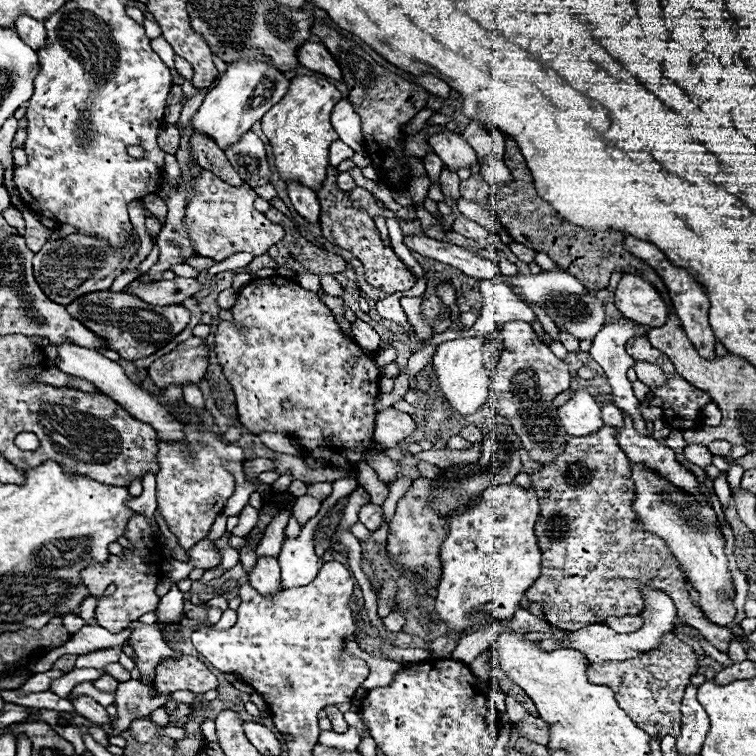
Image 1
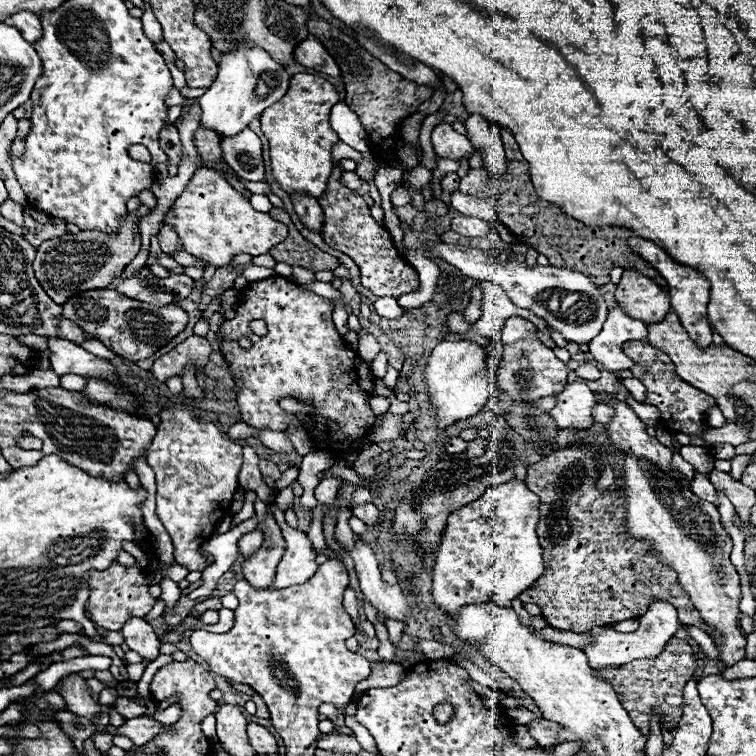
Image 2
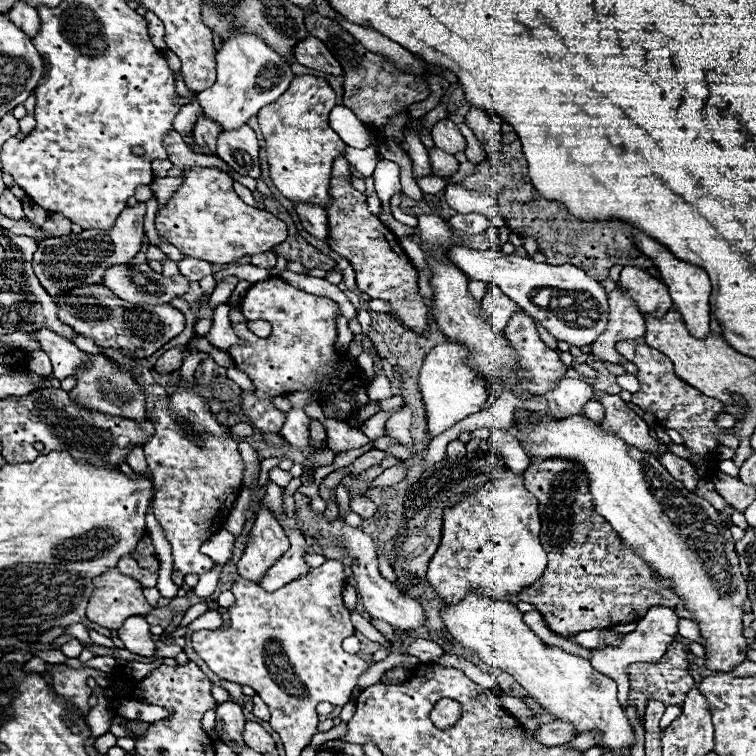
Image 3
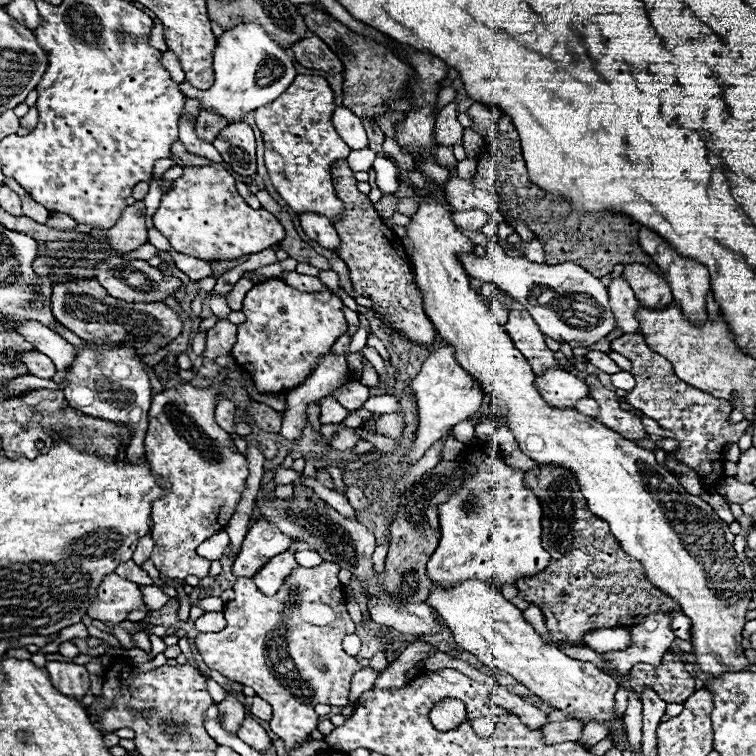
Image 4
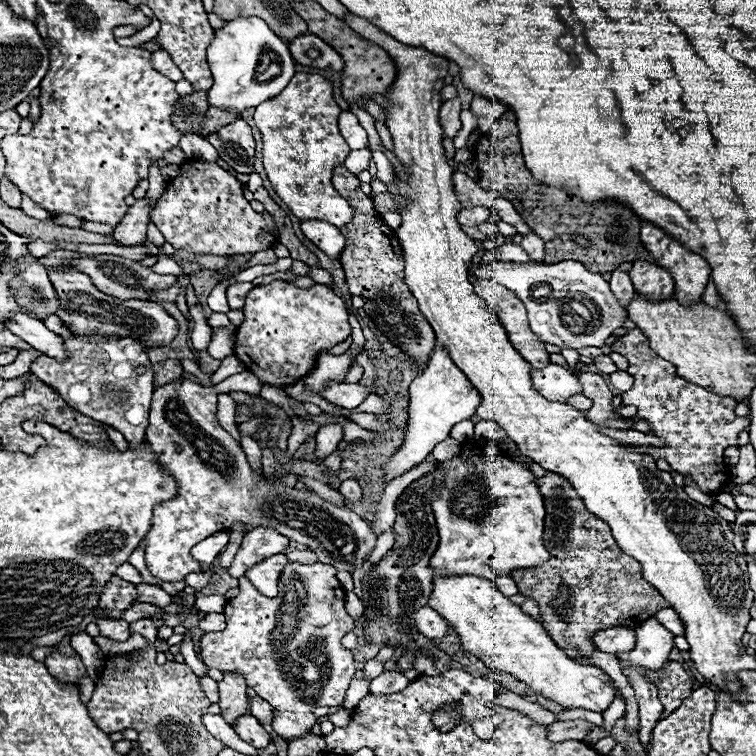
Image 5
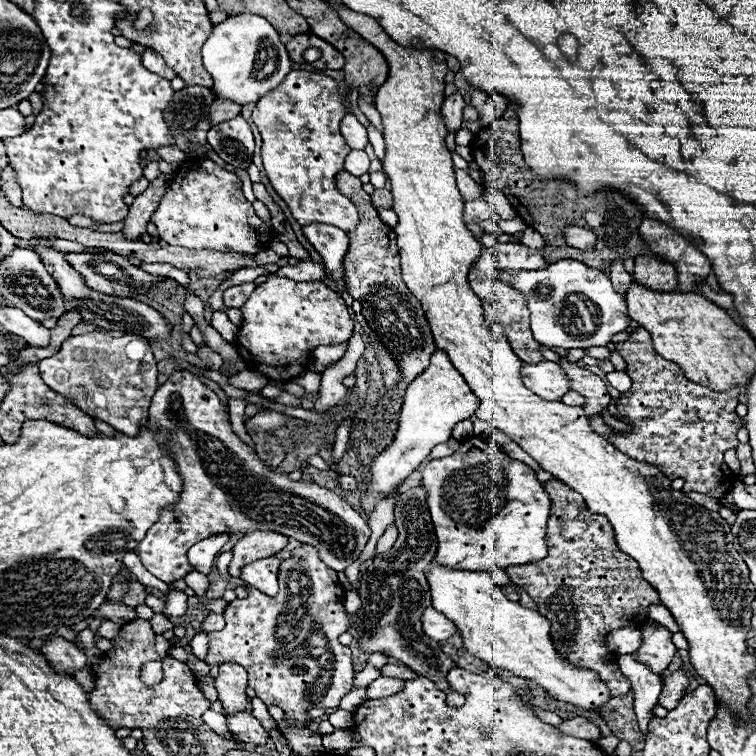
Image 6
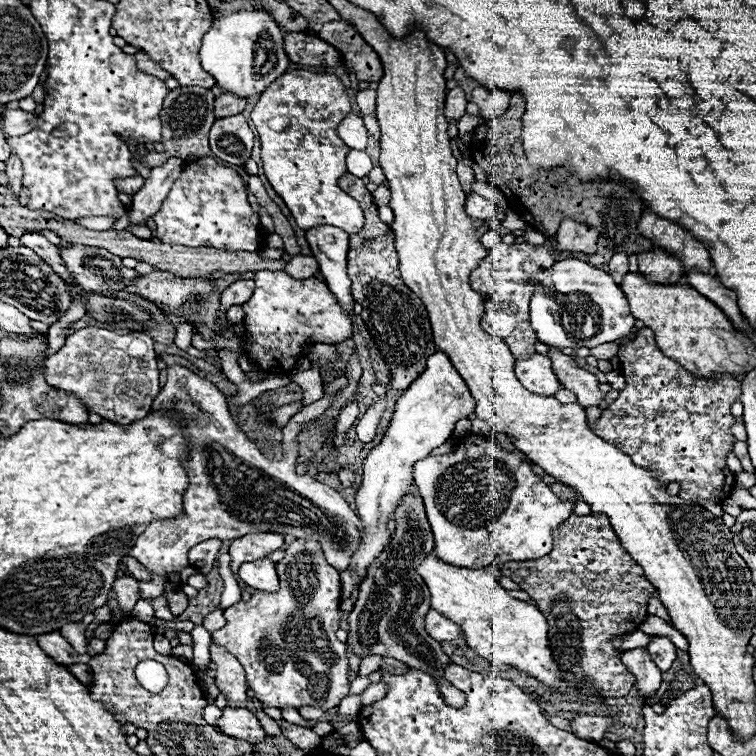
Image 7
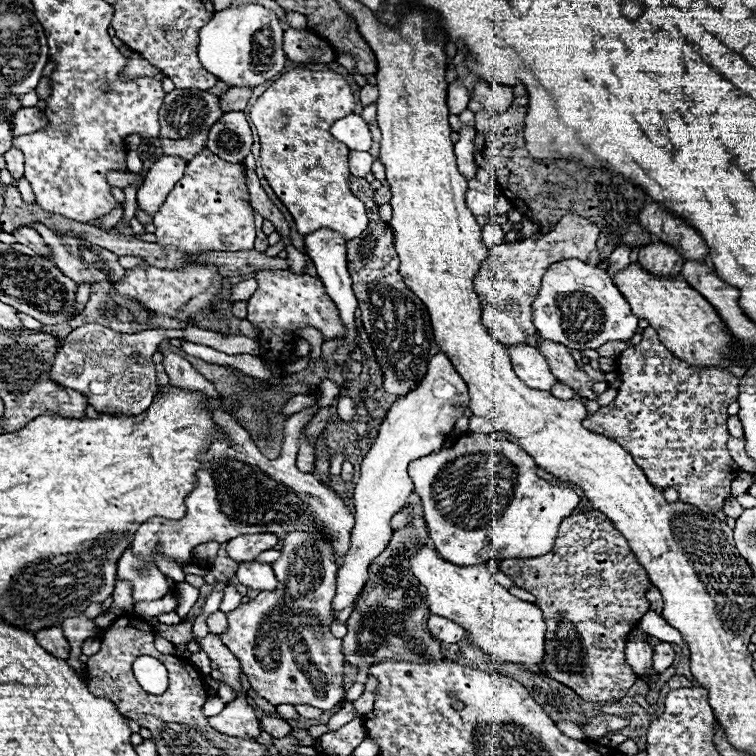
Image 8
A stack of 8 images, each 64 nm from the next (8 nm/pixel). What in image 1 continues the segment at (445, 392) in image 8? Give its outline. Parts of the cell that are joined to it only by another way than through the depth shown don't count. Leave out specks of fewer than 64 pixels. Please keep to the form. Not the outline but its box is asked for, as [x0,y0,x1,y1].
[432,338,498,414]

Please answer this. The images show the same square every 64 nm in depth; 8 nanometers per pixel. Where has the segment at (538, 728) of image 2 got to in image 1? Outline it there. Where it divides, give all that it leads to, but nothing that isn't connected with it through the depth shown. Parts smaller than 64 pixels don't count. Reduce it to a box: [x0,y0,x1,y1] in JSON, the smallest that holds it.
[514,716,550,746]

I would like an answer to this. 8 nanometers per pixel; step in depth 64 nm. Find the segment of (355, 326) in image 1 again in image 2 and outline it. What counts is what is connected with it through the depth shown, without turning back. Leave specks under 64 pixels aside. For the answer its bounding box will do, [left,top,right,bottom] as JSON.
[358,330,380,364]

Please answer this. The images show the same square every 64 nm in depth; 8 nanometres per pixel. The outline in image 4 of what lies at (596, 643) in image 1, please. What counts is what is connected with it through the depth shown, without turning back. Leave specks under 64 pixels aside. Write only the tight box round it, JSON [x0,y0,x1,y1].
[606,612,676,717]

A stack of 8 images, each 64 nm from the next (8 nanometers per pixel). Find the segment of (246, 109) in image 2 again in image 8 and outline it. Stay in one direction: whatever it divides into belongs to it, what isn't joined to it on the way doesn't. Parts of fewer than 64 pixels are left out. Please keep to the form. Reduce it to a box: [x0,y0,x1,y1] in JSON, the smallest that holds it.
[198,4,286,86]

